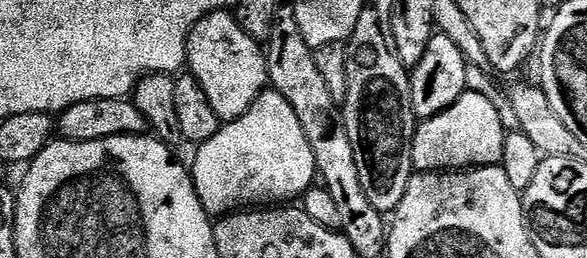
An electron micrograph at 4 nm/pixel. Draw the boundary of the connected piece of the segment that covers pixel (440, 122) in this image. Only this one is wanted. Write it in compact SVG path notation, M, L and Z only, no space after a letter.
M467 91L451 107L447 107L447 111L434 117L426 117L418 124L417 131L413 135L413 168L419 173L436 173L472 169L478 165L501 165L506 136L507 125L499 119L495 103L491 103L484 93Z

